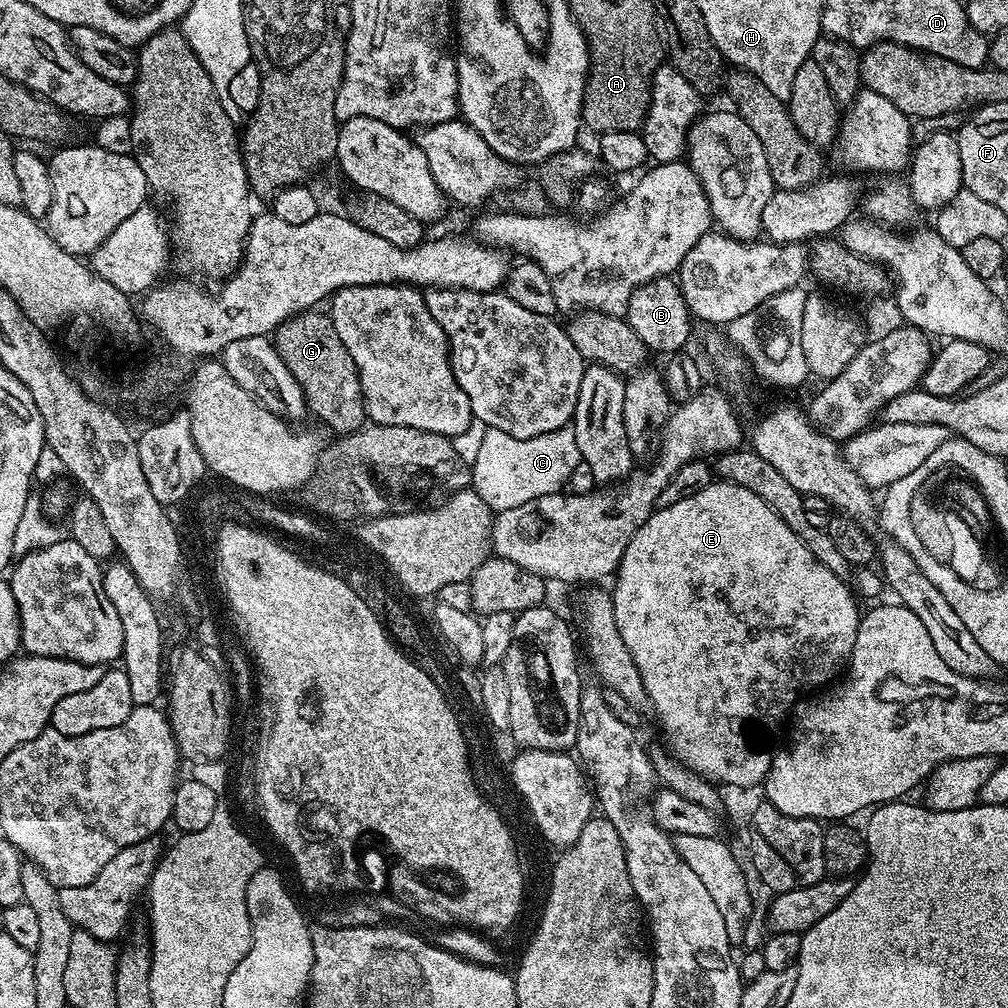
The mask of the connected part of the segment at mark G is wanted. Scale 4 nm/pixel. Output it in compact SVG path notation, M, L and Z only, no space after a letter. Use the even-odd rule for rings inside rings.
M320 310L299 312L276 327L274 345L290 374L294 374L302 386L304 401L308 403L311 415L316 415L336 434L356 432L365 427L364 399L358 370L354 366L354 358L350 358L350 350L342 346L342 338L338 338L334 330L331 315L324 313L323 316Z

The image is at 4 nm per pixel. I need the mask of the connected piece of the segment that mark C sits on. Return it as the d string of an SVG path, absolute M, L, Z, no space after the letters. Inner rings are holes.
M570 426L528 439L516 439L512 435L503 433L502 430L487 428L481 449L475 462L470 466L472 474L470 486L494 512L505 512L507 509L525 505L526 502L534 501L536 498L561 491L567 485L568 478L574 472L576 465L581 462L577 439Z

